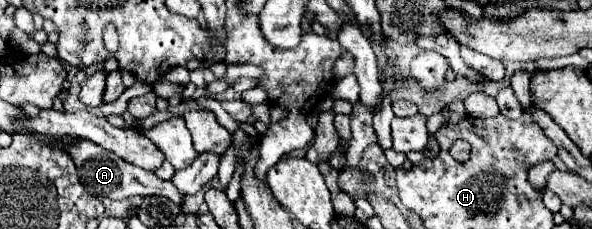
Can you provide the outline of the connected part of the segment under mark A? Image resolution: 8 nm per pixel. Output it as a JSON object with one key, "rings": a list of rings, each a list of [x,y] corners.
{"rings":[[[77,138],[79,144],[75,144],[75,148],[71,148],[71,158],[77,166],[77,176],[81,180],[81,184],[85,186],[87,192],[91,192],[93,196],[101,196],[101,198],[111,198],[111,200],[125,200],[125,198],[133,198],[133,196],[167,196],[169,200],[173,200],[175,204],[183,204],[183,196],[179,194],[179,190],[175,190],[175,186],[169,180],[161,180],[157,178],[153,172],[147,172],[135,164],[129,164],[125,160],[121,160],[119,156],[115,156],[109,150],[103,150],[99,144]]]}

